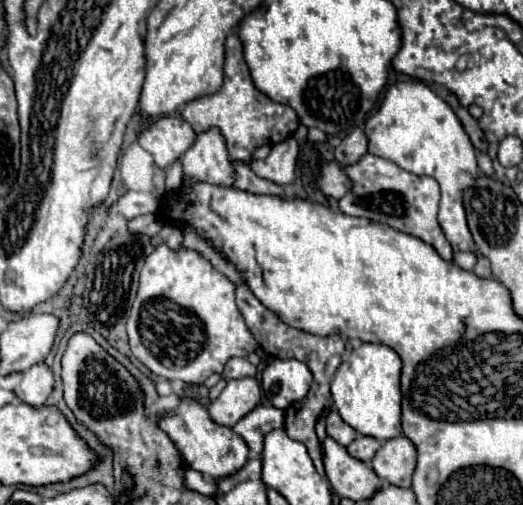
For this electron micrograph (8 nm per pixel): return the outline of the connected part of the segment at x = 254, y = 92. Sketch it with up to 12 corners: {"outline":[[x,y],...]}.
{"outline":[[236,33],[226,37],[224,83],[180,117],[216,127],[230,161],[294,135],[298,115],[260,93]]}

